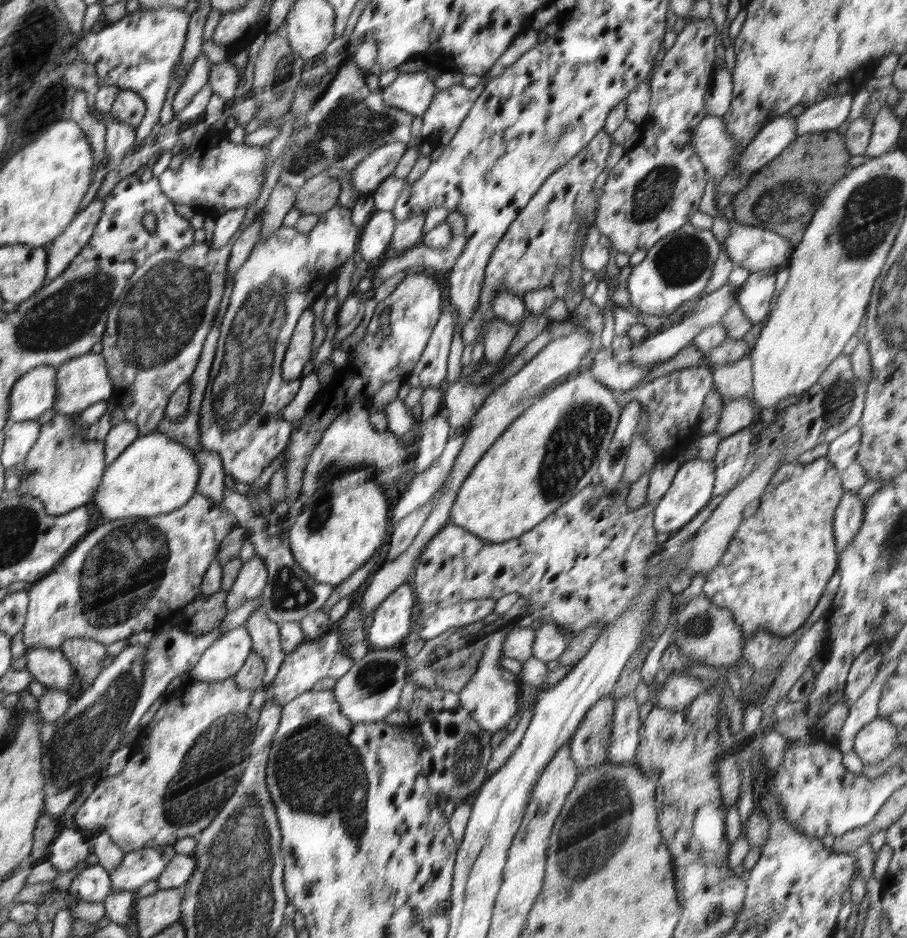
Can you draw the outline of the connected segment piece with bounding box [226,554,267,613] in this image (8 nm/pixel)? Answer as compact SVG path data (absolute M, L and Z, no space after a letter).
M256 554L245 562L238 577L226 594L226 612L240 608L245 602L263 594L267 584L267 568Z

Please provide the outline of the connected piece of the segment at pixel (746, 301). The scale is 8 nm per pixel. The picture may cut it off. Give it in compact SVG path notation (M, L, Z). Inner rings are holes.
M767 269L751 273L740 286L737 302L752 324L757 324L770 314L770 300L774 296L776 270Z

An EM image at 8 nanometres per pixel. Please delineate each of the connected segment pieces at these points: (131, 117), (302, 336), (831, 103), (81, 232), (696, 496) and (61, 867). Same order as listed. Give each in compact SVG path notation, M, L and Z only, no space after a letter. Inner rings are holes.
M120 86L118 88L118 95L116 95L116 100L114 100L114 105L112 105L108 117L114 119L114 121L128 123L134 129L137 129L142 123L146 111L144 99L129 88L121 88Z
M311 308L300 315L292 336L290 337L282 364L282 379L295 383L302 376L302 370L312 356L312 340L314 340L314 318Z
M854 94L826 98L808 107L795 118L796 136L824 130L837 130L849 116Z
M94 199L90 204L72 219L72 222L64 228L64 236L60 234L58 238L52 242L50 246L50 260L48 272L44 285L50 284L57 276L62 274L63 270L72 262L83 247L88 244L88 240L92 238L94 229L100 215L104 201L102 199Z
M696 458L681 464L672 479L670 488L655 505L653 527L658 533L680 531L713 499L714 483L715 469L712 460L705 461Z
M65 828L56 834L49 846L47 860L58 872L68 872L92 853L91 842L78 829Z

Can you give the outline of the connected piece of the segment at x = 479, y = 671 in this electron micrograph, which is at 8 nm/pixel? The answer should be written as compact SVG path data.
M504 624L492 634L492 640L484 649L474 676L459 692L459 701L464 710L470 714L472 720L480 725L480 728L489 730L491 733L506 727L511 718L520 713L518 706L518 693L520 692L518 690L521 683L516 675L500 665L503 658L502 643L511 630L512 628Z

